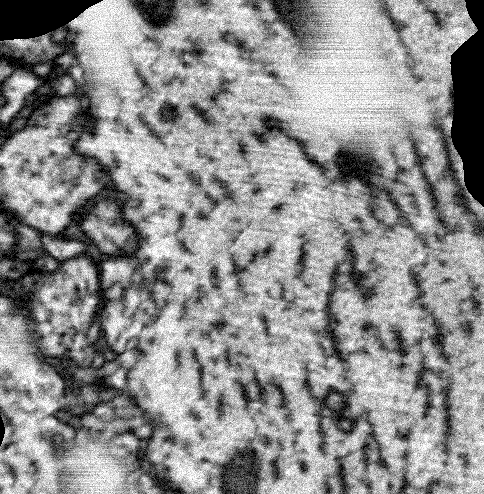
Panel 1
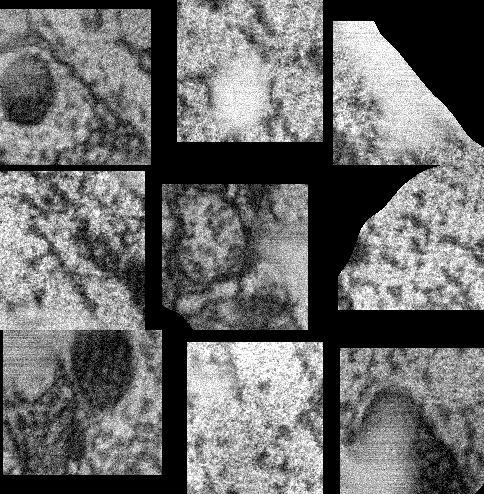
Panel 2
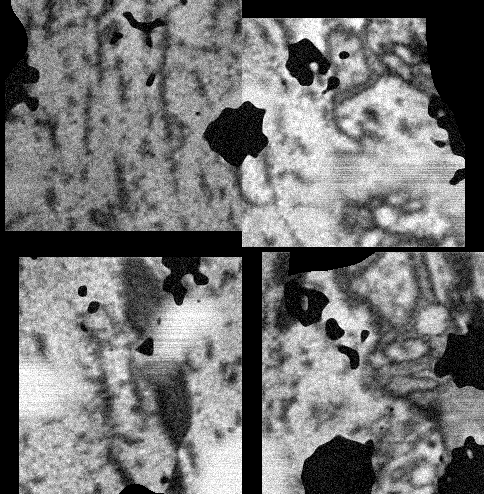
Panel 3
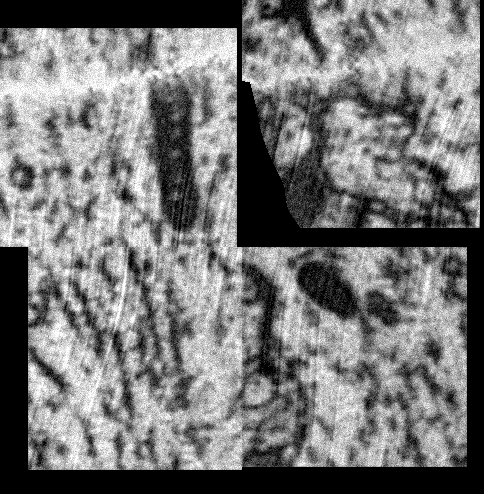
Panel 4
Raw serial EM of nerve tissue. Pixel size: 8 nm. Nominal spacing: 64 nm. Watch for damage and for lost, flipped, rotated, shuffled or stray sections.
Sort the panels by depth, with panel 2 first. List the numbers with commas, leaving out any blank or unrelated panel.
2, 3, 1, 4

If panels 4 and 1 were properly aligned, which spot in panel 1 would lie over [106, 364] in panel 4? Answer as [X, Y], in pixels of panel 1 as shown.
[362, 291]

